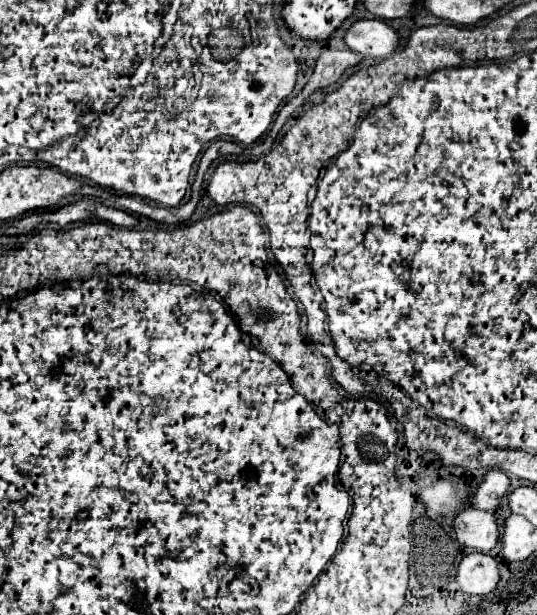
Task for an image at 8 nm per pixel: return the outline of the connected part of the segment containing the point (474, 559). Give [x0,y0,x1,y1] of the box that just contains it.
[456,552,500,596]

